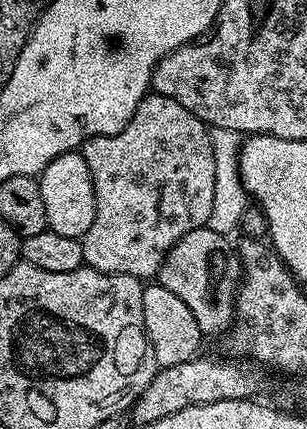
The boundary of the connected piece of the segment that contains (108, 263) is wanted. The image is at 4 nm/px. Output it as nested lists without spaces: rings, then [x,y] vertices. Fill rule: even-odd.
[[[148,93],[140,101],[140,105],[136,105],[136,113],[132,113],[132,121],[128,121],[128,125],[124,125],[124,129],[120,129],[120,133],[91,137],[82,144],[80,154],[84,157],[84,161],[88,161],[88,169],[92,173],[92,185],[96,193],[96,218],[93,219],[88,233],[81,238],[86,258],[85,266],[96,269],[100,273],[127,275],[150,281],[157,276],[160,265],[166,254],[172,249],[172,245],[176,245],[176,241],[180,241],[180,237],[184,237],[184,233],[192,233],[192,229],[206,226],[208,217],[212,213],[212,192],[216,190],[216,157],[212,157],[210,133],[211,128],[201,123],[192,113],[188,113],[188,109],[184,109],[184,105],[172,101],[172,97]]]

